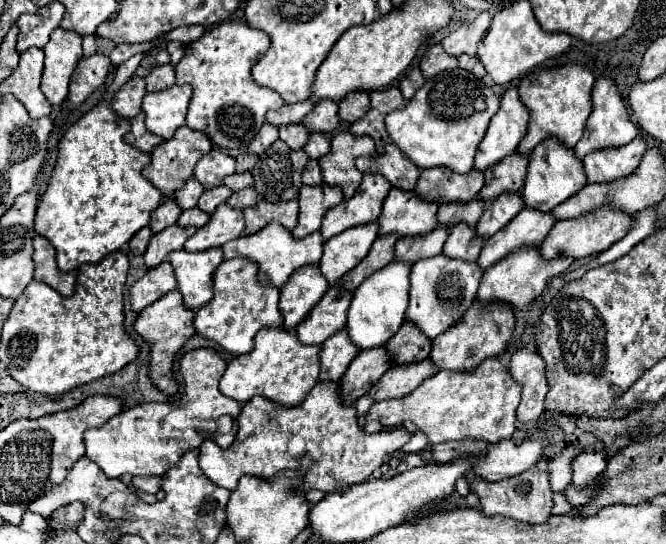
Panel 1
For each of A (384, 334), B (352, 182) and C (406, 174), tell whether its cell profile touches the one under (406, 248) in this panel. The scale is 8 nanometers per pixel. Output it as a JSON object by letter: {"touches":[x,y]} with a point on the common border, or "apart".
{"A":{"touches":[403,262]},"B":"apart","C":"apart"}

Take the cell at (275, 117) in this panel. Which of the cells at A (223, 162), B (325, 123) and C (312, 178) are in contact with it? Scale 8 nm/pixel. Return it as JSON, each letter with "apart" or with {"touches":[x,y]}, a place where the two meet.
{"A":"apart","B":{"touches":[308,113]},"C":"apart"}

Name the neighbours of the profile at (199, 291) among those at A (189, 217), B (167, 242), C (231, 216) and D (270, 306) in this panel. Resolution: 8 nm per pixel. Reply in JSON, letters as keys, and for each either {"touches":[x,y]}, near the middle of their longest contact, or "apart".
{"A":"apart","B":{"touches":[173,252]},"C":{"touches":[200,251]},"D":{"touches":[211,288]}}

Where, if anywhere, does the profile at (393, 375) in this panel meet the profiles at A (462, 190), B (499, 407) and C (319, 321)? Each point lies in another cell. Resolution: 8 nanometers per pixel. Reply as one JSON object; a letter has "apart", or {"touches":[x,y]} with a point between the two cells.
{"A":"apart","B":{"touches":[408,393]},"C":"apart"}

